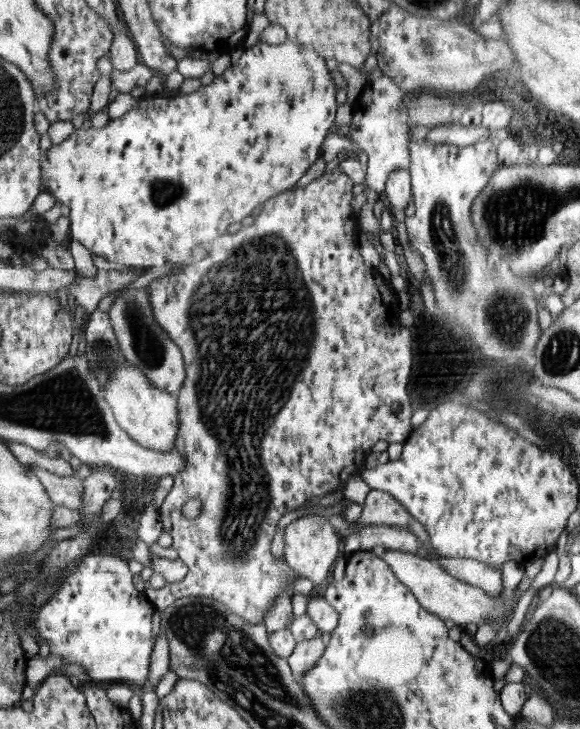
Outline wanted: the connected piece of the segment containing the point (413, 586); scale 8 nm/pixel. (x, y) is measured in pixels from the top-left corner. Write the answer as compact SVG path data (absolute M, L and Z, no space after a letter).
M376 546L372 552L389 564L393 574L413 591L417 602L426 611L439 618L446 618L447 621L451 621L454 625L464 627L467 624L472 624L472 622L477 626L482 623L502 625L504 618L512 618L512 614L514 614L512 606L518 596L512 596L512 598L508 598L503 594L489 596L481 588L470 586L468 583L461 582L460 579L453 578L438 562L414 553L388 550L384 546Z

